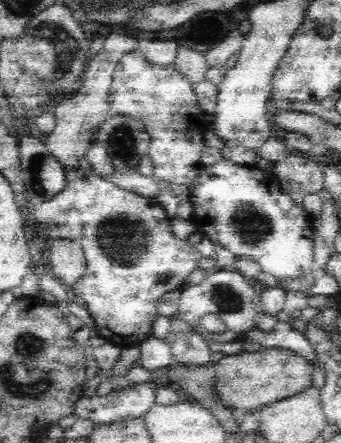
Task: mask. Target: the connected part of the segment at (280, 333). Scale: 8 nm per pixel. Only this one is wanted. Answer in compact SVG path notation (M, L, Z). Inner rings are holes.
M280 317L277 327L270 333L260 331L257 328L251 329L245 336L244 341L257 343L265 349L287 349L305 357L316 369L319 367L317 353L309 344L307 337L291 325L290 320Z

